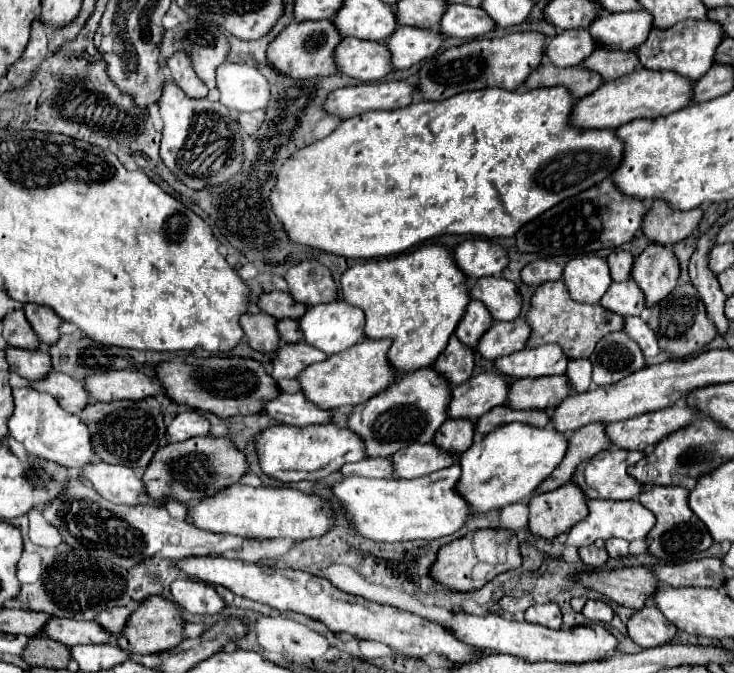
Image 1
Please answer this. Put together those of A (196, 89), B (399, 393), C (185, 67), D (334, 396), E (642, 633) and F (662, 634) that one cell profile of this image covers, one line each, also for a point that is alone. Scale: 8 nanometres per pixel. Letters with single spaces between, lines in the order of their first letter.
A C
B
D
E F

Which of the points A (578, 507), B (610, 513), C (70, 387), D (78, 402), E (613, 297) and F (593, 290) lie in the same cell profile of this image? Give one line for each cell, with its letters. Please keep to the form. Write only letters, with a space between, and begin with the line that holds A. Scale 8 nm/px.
A
B
C D
E
F

